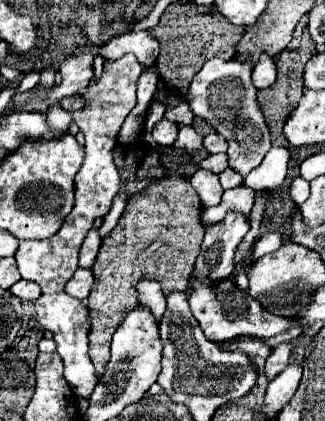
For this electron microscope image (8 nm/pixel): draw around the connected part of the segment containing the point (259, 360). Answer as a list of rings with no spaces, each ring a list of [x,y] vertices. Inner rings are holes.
[[[246,338],[246,340],[242,340],[242,342],[236,342],[236,344],[220,344],[220,348],[224,348],[224,350],[242,350],[242,352],[246,352],[246,354],[250,354],[252,356],[252,362],[256,364],[256,368],[260,370],[260,372],[264,372],[264,362],[266,362],[266,358],[270,356],[270,346],[266,346],[262,340],[258,340],[258,338]]]

